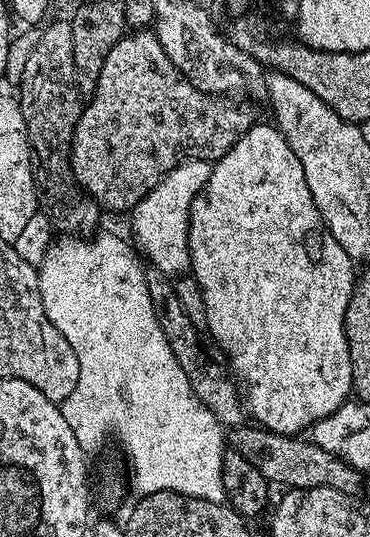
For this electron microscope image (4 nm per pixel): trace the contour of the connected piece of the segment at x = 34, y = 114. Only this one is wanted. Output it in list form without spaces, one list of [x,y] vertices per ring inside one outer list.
[[[70,20],[42,26],[43,34],[35,41],[31,54],[23,61],[17,100],[28,129],[31,145],[32,177],[35,180],[38,208],[63,235],[83,235],[99,221],[101,210],[95,200],[79,186],[71,166],[71,140],[84,102],[77,97],[73,67],[73,31]]]

